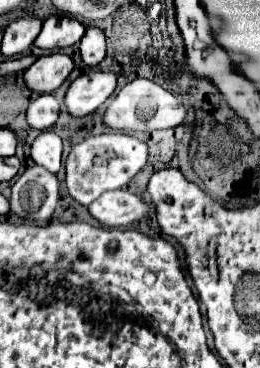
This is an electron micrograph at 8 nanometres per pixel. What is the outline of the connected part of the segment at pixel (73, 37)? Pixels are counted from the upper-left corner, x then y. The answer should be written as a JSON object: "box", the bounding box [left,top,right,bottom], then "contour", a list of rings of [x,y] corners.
{"box":[34,16,84,50],"contour":[[[50,16],[40,36],[34,40],[34,46],[44,50],[56,50],[56,48],[68,48],[76,42],[80,42],[84,36],[84,26],[68,16]]]}

